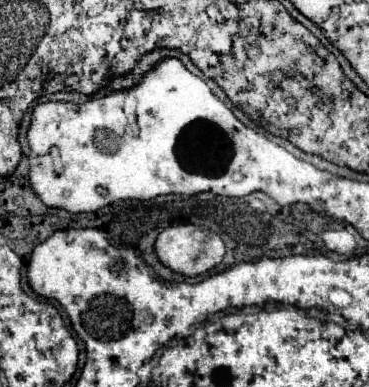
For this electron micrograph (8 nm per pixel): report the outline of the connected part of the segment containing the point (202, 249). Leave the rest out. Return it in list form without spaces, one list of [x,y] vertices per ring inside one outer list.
[[[171,225],[159,233],[155,241],[155,253],[163,265],[169,269],[183,273],[187,277],[195,277],[207,273],[209,269],[217,267],[225,255],[225,243],[217,233],[201,231],[197,225]]]

